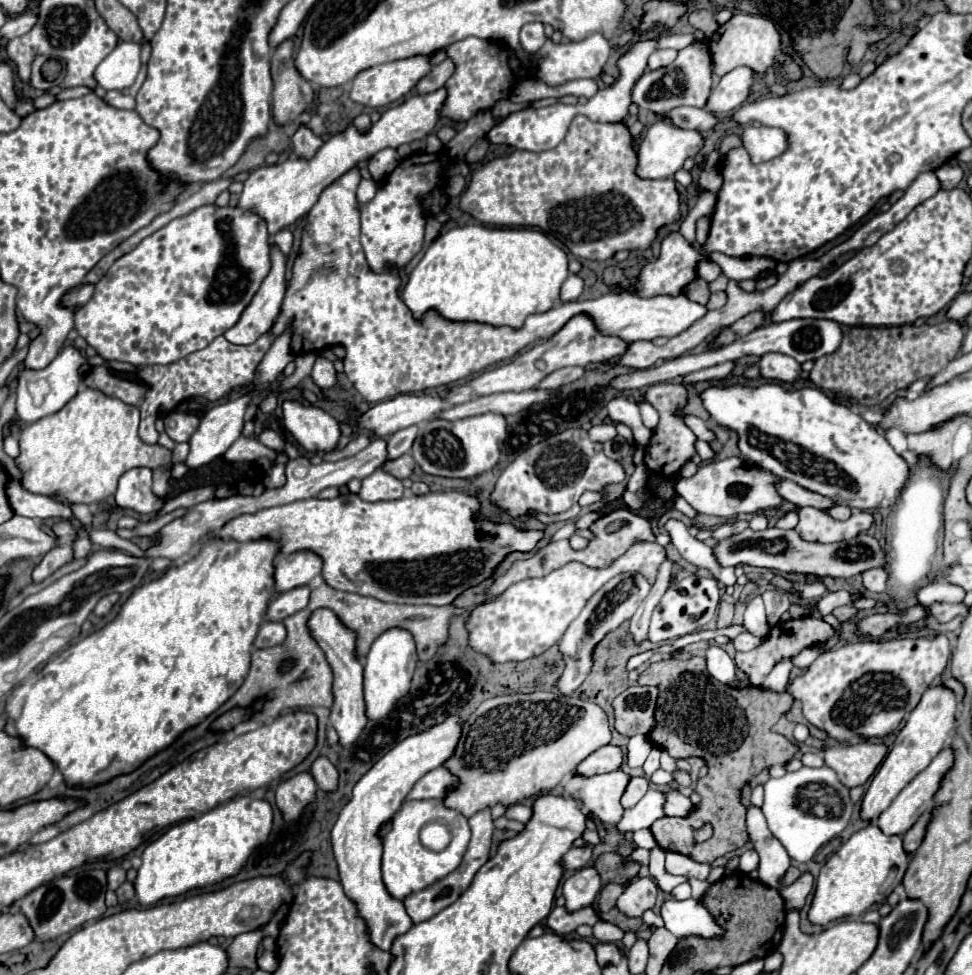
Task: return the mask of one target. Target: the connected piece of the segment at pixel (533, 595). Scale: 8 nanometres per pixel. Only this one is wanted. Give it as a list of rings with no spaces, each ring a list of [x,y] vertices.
[[[644,542],[632,546],[624,556],[616,558],[606,568],[590,568],[580,562],[568,562],[542,578],[526,578],[514,582],[500,596],[488,598],[470,610],[464,622],[468,630],[468,644],[472,650],[488,656],[494,664],[536,658],[562,638],[568,624],[580,614],[584,598],[592,598],[592,594],[612,576],[624,572],[640,572],[650,584],[654,584],[658,568],[666,560],[664,556],[664,546]]]

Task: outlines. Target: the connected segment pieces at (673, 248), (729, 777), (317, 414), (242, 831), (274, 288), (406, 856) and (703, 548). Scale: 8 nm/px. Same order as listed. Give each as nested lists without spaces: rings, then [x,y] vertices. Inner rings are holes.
[[[674,232],[662,240],[660,258],[648,262],[638,276],[638,296],[676,296],[696,278],[696,266],[704,256]]]
[[[700,656],[690,660],[668,658],[650,664],[640,674],[638,682],[654,684],[660,690],[656,706],[658,726],[650,732],[650,740],[660,748],[664,746],[670,756],[700,756],[708,766],[708,774],[698,780],[696,788],[702,796],[700,804],[694,806],[692,814],[684,818],[670,816],[670,852],[680,852],[696,862],[714,862],[716,858],[748,842],[748,832],[742,830],[746,808],[740,802],[740,790],[750,778],[766,770],[770,764],[784,764],[798,752],[798,744],[770,730],[772,724],[790,708],[792,696],[788,696],[788,692],[774,694],[756,686],[730,688],[708,676],[706,658]],[[712,816],[720,816],[720,822],[732,822],[730,832],[714,832],[710,840],[696,844],[692,830],[700,828],[704,822],[710,822]]]
[[[286,400],[282,404],[284,410],[284,428],[296,438],[296,442],[306,448],[308,452],[332,452],[338,446],[338,440],[342,436],[340,432],[340,424],[324,410],[320,408],[304,408],[300,402],[296,400]]]
[[[242,794],[240,798],[228,800],[210,812],[174,824],[158,840],[146,846],[142,854],[142,866],[134,882],[138,902],[152,906],[162,898],[180,896],[192,888],[204,888],[222,882],[224,878],[236,876],[248,856],[268,838],[272,830],[272,808],[266,800],[252,800]]]
[[[276,244],[270,248],[270,260],[272,268],[268,276],[262,280],[256,296],[244,308],[240,320],[224,332],[226,340],[232,344],[252,344],[256,342],[264,332],[268,332],[280,312],[280,304],[286,292],[286,258],[280,252]]]
[[[412,800],[412,802],[404,802],[400,812],[396,812],[396,816],[392,818],[392,830],[386,834],[384,838],[384,854],[382,854],[382,878],[386,884],[386,890],[390,892],[390,896],[404,900],[406,896],[410,896],[412,892],[420,892],[428,886],[432,886],[434,882],[446,878],[450,872],[454,872],[460,862],[462,856],[468,848],[470,842],[470,826],[468,820],[456,812],[450,810],[442,804],[442,800]],[[426,822],[446,822],[448,830],[452,832],[452,842],[442,850],[442,852],[432,852],[428,848],[424,848],[420,844],[420,828]]]
[[[668,520],[666,522],[666,530],[672,536],[672,540],[676,542],[676,550],[682,554],[682,558],[690,564],[694,564],[696,568],[706,568],[718,582],[732,584],[736,580],[734,568],[732,566],[720,566],[712,546],[708,546],[706,542],[696,540],[694,536],[690,536],[688,528],[678,522],[678,520]]]

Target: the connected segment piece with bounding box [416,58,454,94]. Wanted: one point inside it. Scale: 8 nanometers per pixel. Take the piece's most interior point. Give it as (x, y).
(439, 74)

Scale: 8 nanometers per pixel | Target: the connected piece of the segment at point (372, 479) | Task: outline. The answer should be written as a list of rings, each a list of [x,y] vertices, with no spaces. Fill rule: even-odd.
[[[378,468],[370,476],[366,476],[362,480],[362,488],[358,492],[358,496],[366,502],[396,500],[396,498],[402,498],[402,494],[404,494],[402,482],[398,478],[394,478],[392,474],[384,472],[382,468]]]

